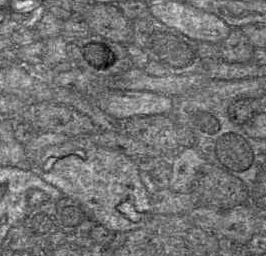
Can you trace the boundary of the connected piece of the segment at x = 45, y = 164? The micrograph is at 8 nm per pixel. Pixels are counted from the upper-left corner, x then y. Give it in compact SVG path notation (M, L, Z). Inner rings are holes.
M70 139L50 146L36 164L36 172L65 197L83 204L98 225L113 233L139 229L155 214L151 195L141 180L134 160L117 150L98 146L89 139Z

